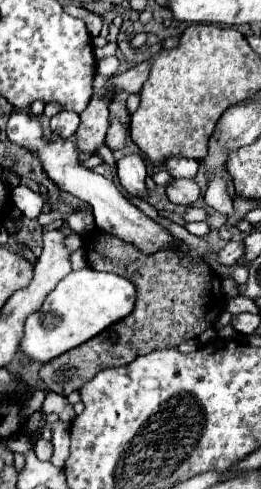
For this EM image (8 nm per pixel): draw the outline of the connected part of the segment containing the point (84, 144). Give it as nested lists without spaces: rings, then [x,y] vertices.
[[[95,97],[89,107],[80,114],[80,123],[75,133],[75,145],[81,153],[95,153],[103,143],[109,129],[109,99]]]

